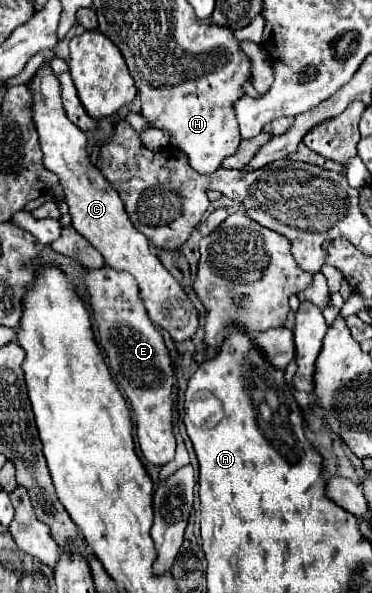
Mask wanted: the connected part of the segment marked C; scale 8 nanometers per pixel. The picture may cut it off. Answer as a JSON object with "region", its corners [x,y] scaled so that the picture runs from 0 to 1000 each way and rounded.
{"region":[[[118,106],[97,130],[75,140],[86,153],[86,191],[91,207],[108,228],[108,248],[118,258],[118,282],[161,298],[161,312],[177,329],[177,342],[188,349],[188,366],[199,386],[237,403],[285,437],[285,447],[312,457],[344,457],[371,470],[382,504],[392,511],[392,524],[403,538],[452,558],[468,578],[489,578],[511,572],[532,555],[532,524],[516,514],[500,491],[478,481],[478,474],[452,460],[452,454],[430,444],[425,430],[403,423],[403,406],[355,379],[333,356],[333,342],[323,329],[296,315],[280,295],[242,275],[231,258],[231,228],[210,218],[172,191],[156,133]]]}

